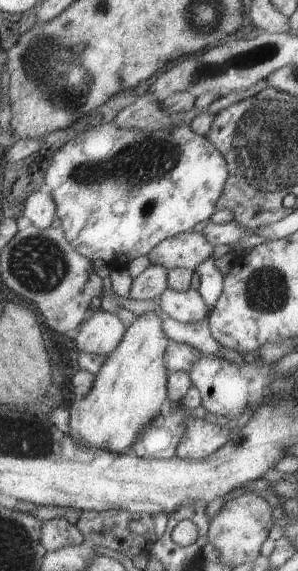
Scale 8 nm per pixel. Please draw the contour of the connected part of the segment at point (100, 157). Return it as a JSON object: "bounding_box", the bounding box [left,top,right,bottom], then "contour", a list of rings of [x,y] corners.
{"bounding_box":[44,122,229,268],"contour":[[[113,122],[99,124],[83,130],[81,134],[76,134],[66,144],[63,144],[53,154],[51,161],[45,166],[44,184],[51,189],[50,195],[55,202],[56,215],[60,220],[60,226],[63,229],[67,242],[73,250],[77,250],[81,256],[87,260],[103,260],[110,268],[126,267],[126,265],[138,256],[147,255],[149,250],[153,248],[161,240],[175,236],[185,231],[191,231],[193,226],[201,220],[207,220],[215,211],[215,202],[221,194],[224,182],[229,176],[225,159],[221,153],[207,140],[205,136],[195,134],[189,125],[177,126],[171,130],[159,129],[153,132],[141,132],[141,130],[125,130],[125,128],[117,128]]]}

